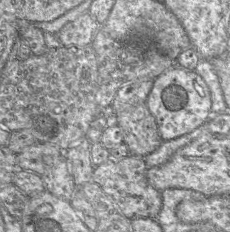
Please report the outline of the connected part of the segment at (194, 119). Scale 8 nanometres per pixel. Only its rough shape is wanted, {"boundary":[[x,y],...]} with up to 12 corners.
{"boundary":[[176,64],[154,79],[146,105],[163,141],[211,116],[210,91]]}

